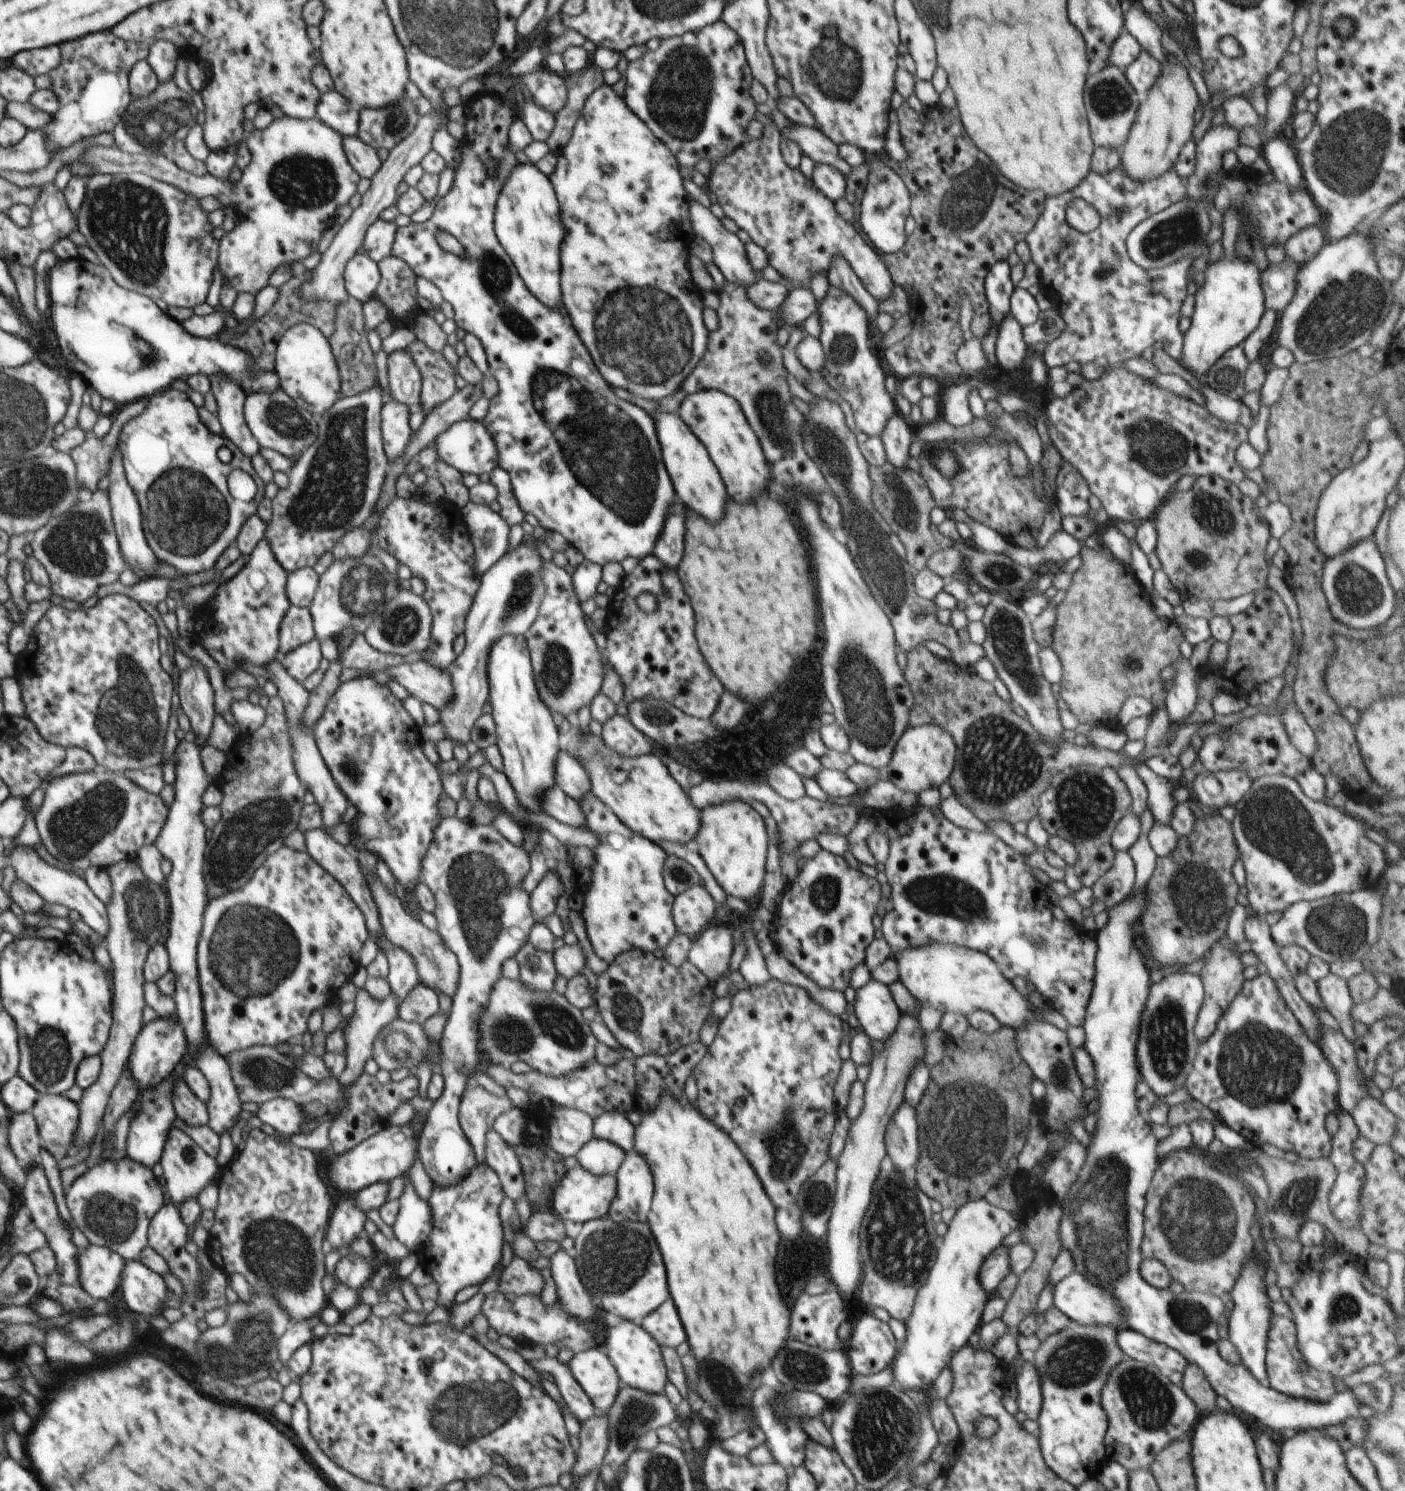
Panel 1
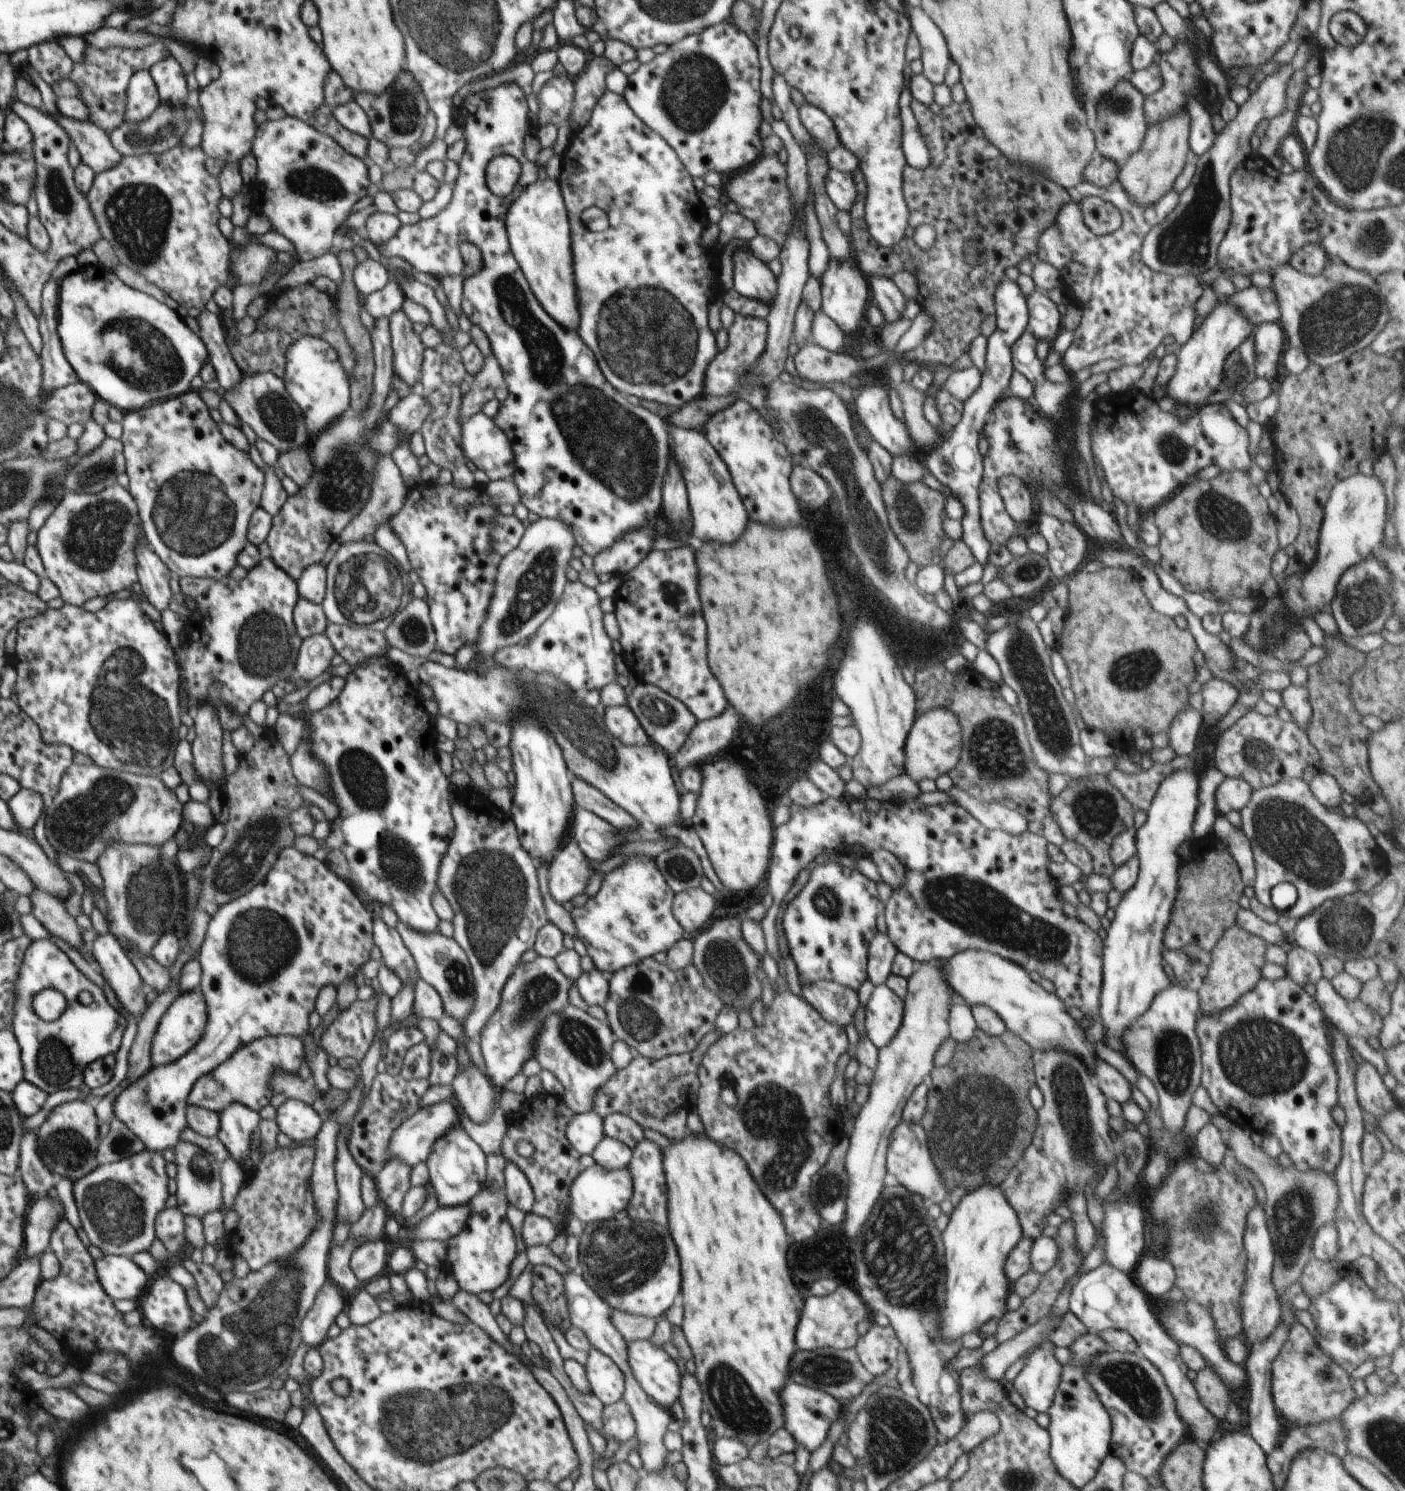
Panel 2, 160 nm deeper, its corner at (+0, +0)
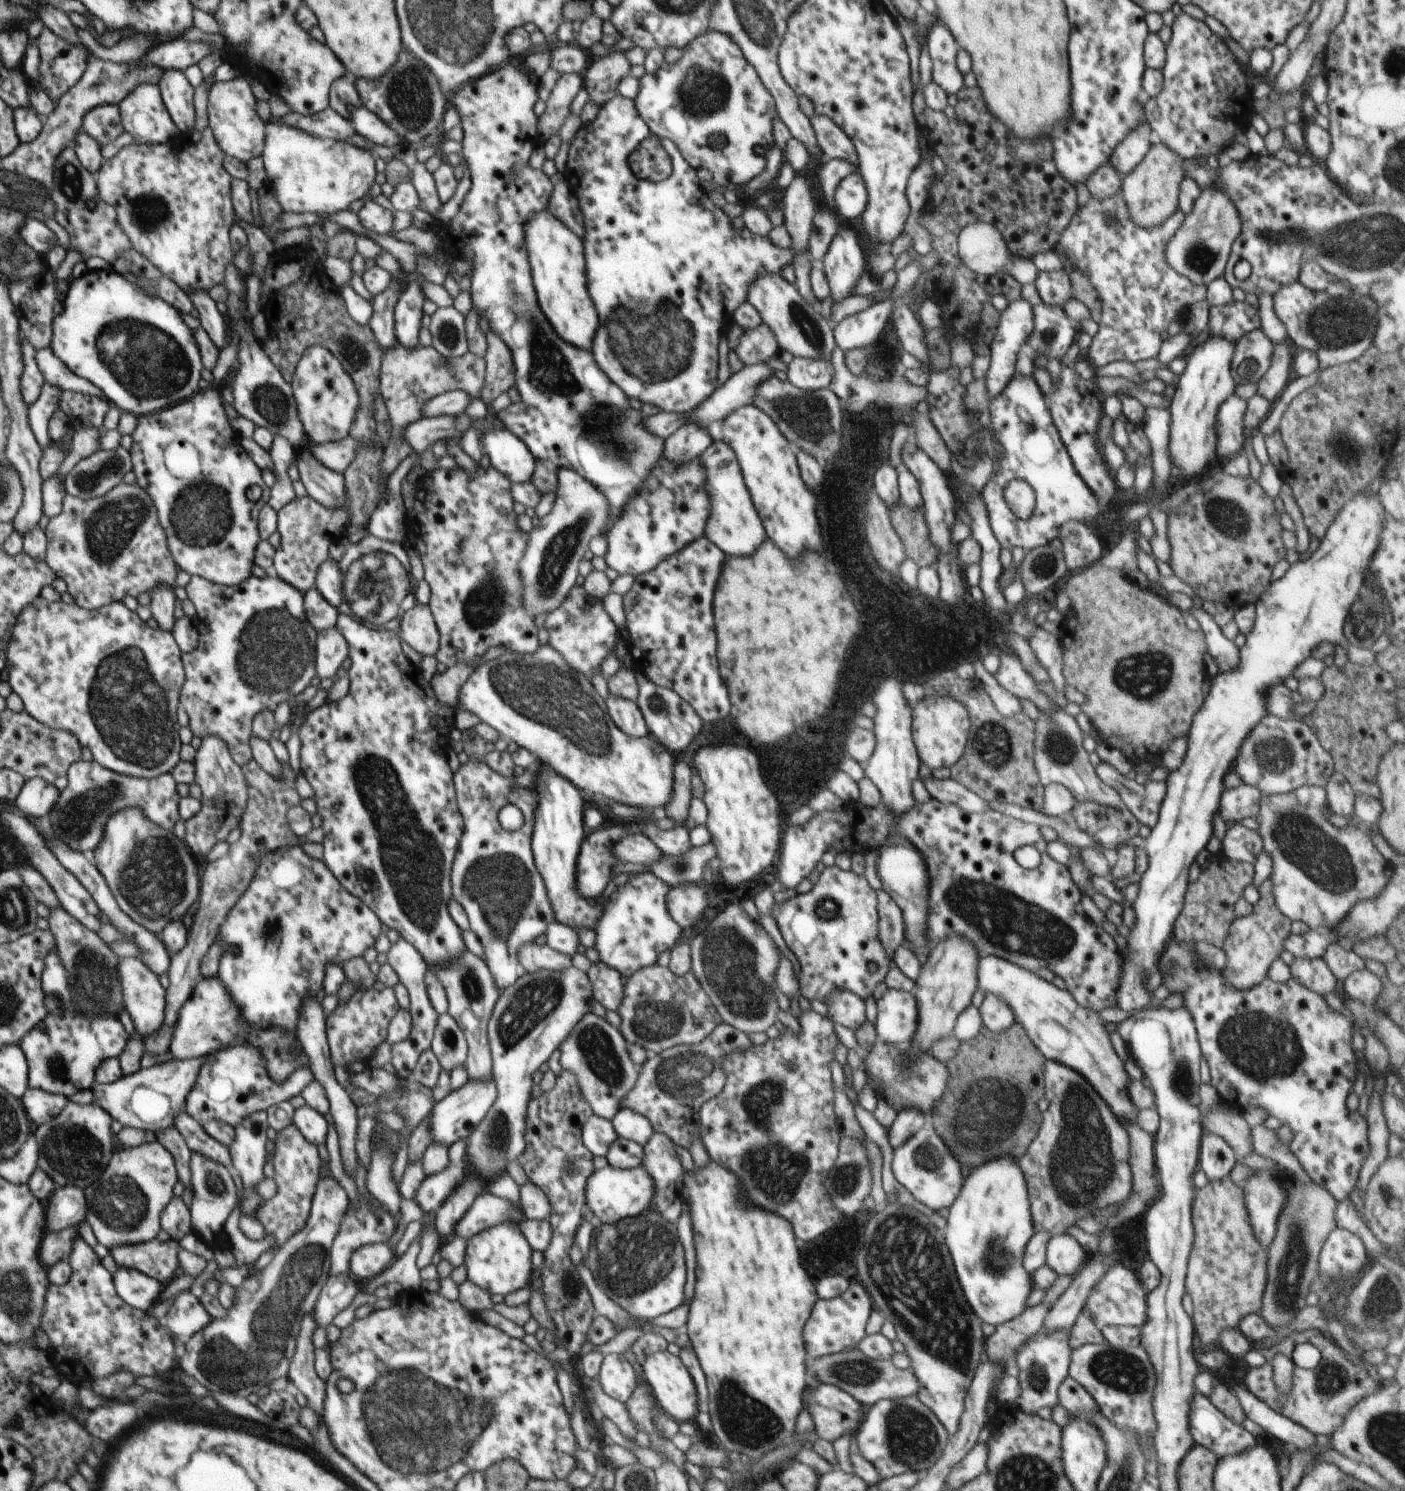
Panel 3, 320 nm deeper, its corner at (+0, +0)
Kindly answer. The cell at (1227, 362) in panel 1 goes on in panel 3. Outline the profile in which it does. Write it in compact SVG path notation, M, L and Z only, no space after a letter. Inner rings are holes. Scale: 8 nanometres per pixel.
M1260 328L1244 335L1235 344L1231 375L1236 385L1259 382L1271 367L1273 342Z

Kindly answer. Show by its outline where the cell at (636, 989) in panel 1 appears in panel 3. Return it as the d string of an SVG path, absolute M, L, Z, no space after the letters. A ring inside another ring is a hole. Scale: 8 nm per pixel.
M658 964L641 968L626 980L623 999L616 1011L622 1017L619 1029L628 1044L644 1047L649 1055L660 1054L663 1050L676 1045L698 1044L723 1022L718 1011L713 1007L710 997L704 992L691 970L679 977L668 967Z

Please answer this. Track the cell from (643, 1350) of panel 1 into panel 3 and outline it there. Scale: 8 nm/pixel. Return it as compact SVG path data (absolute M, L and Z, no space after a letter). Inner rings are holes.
M669 1351L651 1354L642 1364L642 1378L651 1388L652 1394L657 1400L658 1409L667 1412L679 1423L691 1422L695 1424L699 1410L699 1398L692 1375L688 1372L684 1363Z

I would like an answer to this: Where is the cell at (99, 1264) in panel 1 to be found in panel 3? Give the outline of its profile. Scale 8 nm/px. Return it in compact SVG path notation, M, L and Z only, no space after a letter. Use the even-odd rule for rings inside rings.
M119 1267L116 1274L112 1276L119 1295L134 1308L148 1311L160 1302L165 1284L159 1280L124 1267Z

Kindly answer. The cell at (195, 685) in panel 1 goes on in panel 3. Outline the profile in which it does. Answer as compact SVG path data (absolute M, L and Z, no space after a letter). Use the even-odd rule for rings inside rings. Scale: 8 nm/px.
M210 735L202 739L201 747L197 750L193 763L195 764L195 783L200 786L202 791L201 809L198 811L198 814L185 821L183 840L196 858L204 858L218 842L226 841L228 834L234 828L239 827L242 815L247 807L247 800L249 799L248 785L241 766L234 762L226 743L215 736Z

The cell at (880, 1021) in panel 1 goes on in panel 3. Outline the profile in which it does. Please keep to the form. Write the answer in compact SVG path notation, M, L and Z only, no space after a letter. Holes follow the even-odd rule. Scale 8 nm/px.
M887 989L877 1000L875 1029L878 1040L906 1046L918 1030L919 1012L914 992Z

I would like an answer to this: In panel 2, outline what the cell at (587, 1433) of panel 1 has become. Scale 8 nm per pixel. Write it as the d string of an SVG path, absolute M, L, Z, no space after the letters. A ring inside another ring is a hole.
M620 1400L605 1406L603 1410L603 1430L600 1434L606 1440L609 1437L614 1437L620 1441L629 1441L635 1437L636 1431L636 1421L626 1401Z

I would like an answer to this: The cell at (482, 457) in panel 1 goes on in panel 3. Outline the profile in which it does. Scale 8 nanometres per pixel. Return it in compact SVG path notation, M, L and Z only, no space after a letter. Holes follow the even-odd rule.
M497 427L480 438L490 464L504 473L512 483L531 480L535 458L526 443L508 429Z

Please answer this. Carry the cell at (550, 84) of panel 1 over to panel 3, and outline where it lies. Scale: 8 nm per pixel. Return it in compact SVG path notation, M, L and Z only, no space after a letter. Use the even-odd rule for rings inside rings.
M576 73L560 75L550 98L545 102L545 112L537 120L537 128L540 134L544 134L544 138L549 139L552 135L558 134L570 113L572 101L583 87L584 78L582 75Z

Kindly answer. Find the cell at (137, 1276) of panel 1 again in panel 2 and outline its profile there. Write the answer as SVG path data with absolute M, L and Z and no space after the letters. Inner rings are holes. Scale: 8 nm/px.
M155 1277L138 1300L144 1322L150 1326L182 1336L192 1326L192 1312L186 1289L171 1278Z

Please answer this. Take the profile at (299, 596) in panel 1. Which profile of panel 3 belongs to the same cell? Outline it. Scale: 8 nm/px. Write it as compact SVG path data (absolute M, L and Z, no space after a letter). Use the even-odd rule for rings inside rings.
M329 558L320 565L314 587L334 608L338 609L345 601L343 580L344 573L339 567L339 562Z

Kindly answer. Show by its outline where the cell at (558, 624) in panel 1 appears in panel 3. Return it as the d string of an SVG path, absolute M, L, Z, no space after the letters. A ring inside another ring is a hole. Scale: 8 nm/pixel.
M574 586L564 602L555 608L545 620L548 629L548 644L552 645L565 661L580 674L592 676L593 670L610 654L618 640L619 628L604 610L603 599L588 595L582 586Z

